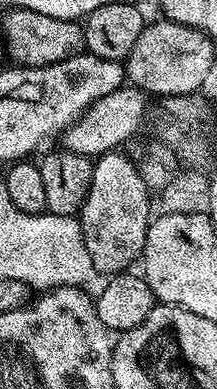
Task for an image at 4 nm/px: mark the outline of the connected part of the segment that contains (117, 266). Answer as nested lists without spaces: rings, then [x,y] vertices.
[[[115,151],[104,153],[94,161],[92,183],[88,187],[88,195],[80,210],[80,220],[84,243],[88,247],[88,253],[92,255],[92,261],[108,275],[129,270],[133,266],[130,264],[133,261],[135,264],[141,258],[142,248],[146,246],[148,227],[152,220],[151,204],[151,190],[146,187],[140,171],[129,156],[125,157],[122,151]]]

